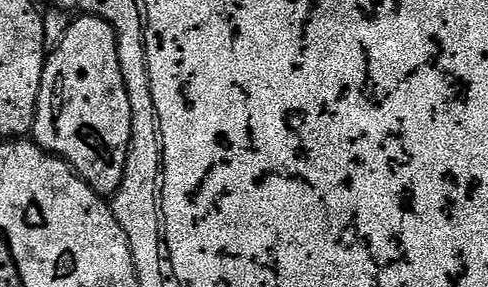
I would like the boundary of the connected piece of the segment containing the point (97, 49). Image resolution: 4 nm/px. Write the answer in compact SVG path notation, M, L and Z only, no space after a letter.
M96 16L72 19L43 65L34 143L75 169L104 198L118 192L131 149L131 111L113 26Z

